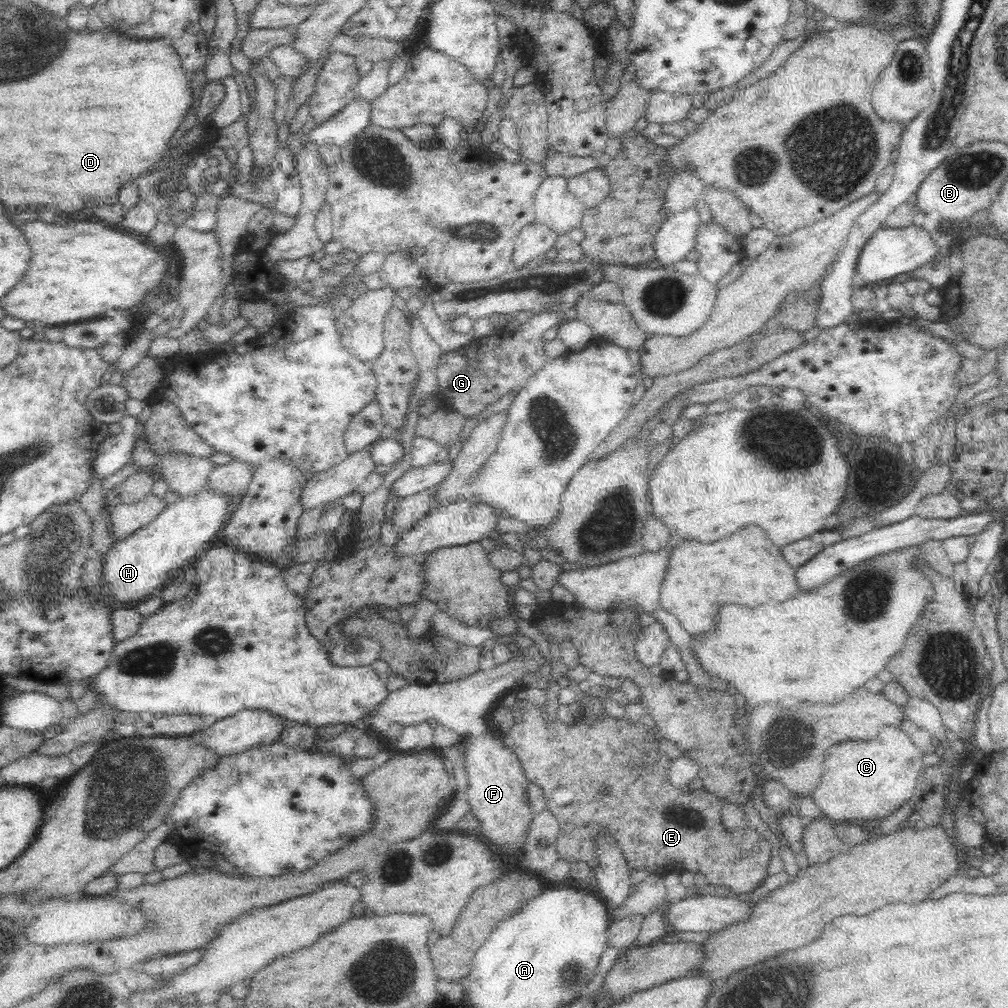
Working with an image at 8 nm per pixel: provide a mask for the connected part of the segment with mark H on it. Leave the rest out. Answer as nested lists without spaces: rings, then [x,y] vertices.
[[[207,485],[202,492],[194,496],[180,497],[173,502],[144,528],[139,528],[124,540],[116,544],[103,556],[102,582],[103,594],[112,601],[115,607],[126,602],[140,600],[144,596],[154,596],[172,573],[182,572],[187,563],[198,558],[208,546],[220,536],[220,530],[238,503],[239,497],[234,494],[214,492]]]

